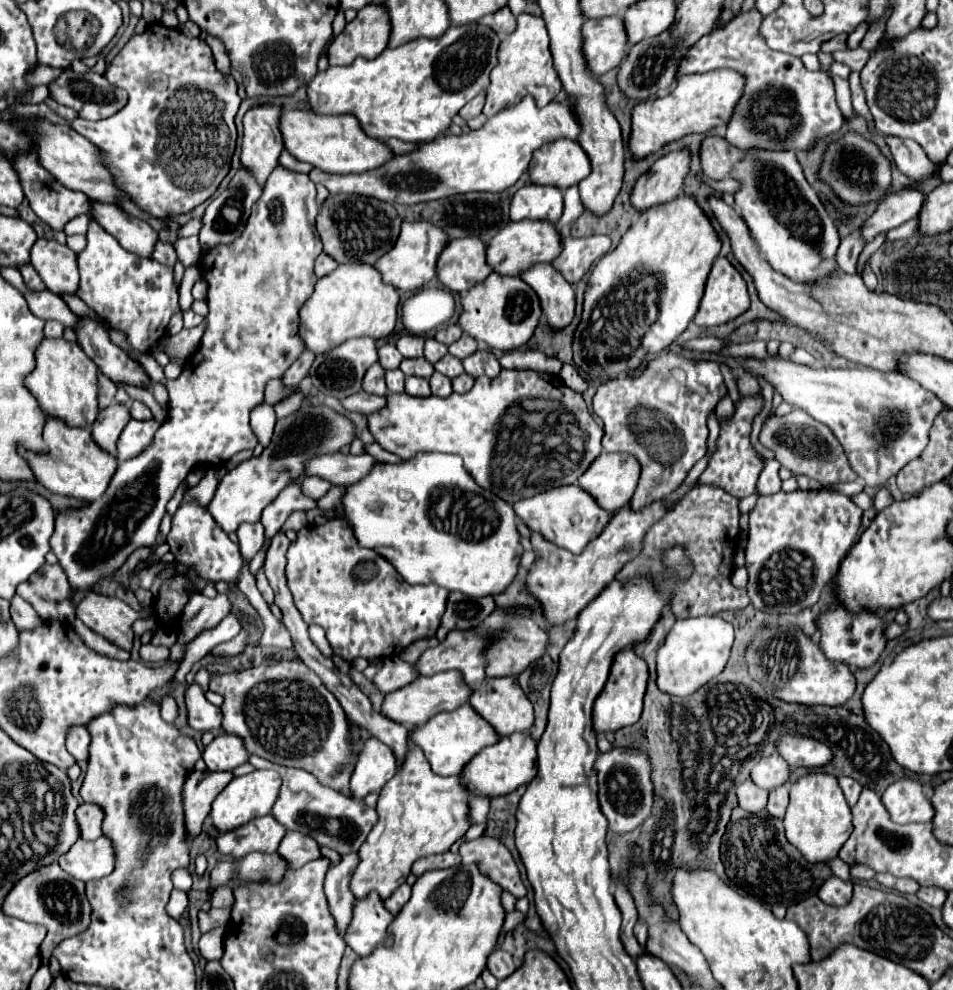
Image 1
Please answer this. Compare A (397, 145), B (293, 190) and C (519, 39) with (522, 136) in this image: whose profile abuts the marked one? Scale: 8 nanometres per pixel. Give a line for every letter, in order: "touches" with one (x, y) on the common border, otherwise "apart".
A: touches (409, 152)
B: touches (311, 179)
C: touches (518, 101)

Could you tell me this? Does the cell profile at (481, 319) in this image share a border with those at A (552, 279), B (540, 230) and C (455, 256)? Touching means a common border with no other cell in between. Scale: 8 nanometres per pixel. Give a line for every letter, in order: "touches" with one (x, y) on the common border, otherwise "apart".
A: touches (534, 292)
B: touches (504, 275)
C: touches (476, 283)

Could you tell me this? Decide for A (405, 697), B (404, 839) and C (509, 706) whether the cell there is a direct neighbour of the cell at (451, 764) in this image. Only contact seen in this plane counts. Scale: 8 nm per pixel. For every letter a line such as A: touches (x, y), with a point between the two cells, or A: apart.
A: touches (438, 713)
B: touches (429, 764)
C: touches (483, 719)

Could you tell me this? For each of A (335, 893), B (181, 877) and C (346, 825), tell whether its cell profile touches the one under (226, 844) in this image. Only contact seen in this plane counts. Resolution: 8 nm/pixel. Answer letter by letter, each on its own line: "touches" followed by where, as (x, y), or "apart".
A: apart
B: apart
C: touches (278, 821)

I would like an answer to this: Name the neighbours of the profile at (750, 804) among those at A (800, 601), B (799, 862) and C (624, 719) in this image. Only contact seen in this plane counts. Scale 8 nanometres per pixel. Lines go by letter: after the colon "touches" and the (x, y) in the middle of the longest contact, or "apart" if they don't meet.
A: apart
B: touches (749, 810)
C: apart

